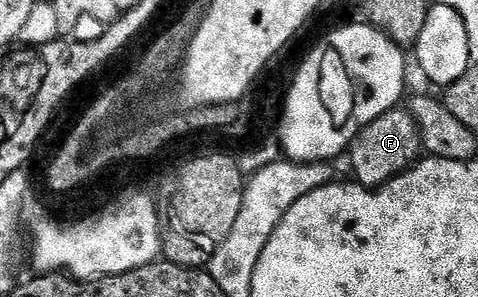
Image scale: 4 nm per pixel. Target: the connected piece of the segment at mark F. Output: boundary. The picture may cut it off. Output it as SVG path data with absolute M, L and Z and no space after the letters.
M393 109L379 115L372 123L366 123L350 144L350 156L352 155L352 171L355 182L362 187L375 189L383 187L396 175L408 170L413 163L417 162L422 155L422 144L420 142L420 130L416 127L416 120L412 118L407 110Z

